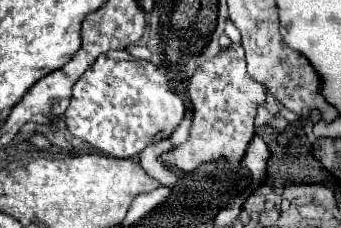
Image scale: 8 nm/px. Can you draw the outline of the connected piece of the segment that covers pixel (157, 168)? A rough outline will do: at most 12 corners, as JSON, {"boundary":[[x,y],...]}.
{"boundary":[[169,140],[151,144],[139,154],[145,172],[163,180],[167,174],[161,158]]}

